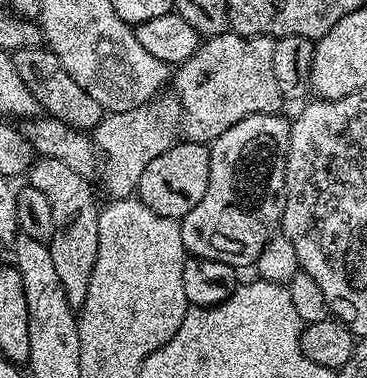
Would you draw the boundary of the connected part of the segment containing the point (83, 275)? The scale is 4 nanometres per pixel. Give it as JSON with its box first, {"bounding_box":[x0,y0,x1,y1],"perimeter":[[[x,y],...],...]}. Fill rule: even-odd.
{"bounding_box":[28,158,100,310],"perimeter":[[[56,158],[35,159],[28,173],[29,187],[40,190],[40,194],[44,194],[44,198],[48,198],[48,203],[52,205],[54,233],[48,242],[48,247],[52,254],[52,263],[56,266],[56,275],[60,277],[60,282],[64,282],[64,294],[71,308],[75,310],[81,309],[84,298],[88,298],[88,282],[92,278],[92,266],[96,266],[100,204],[94,201],[94,188],[90,183],[87,177],[76,174],[76,170],[71,170],[66,163],[56,162]]]}

